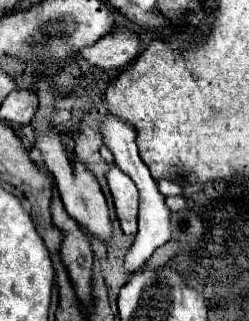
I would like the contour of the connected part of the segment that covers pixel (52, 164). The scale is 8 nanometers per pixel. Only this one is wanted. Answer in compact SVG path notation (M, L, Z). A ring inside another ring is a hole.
M39 81L37 83L39 91L39 111L35 113L33 117L33 127L37 129L37 147L43 155L43 161L47 165L47 169L51 169L55 181L57 181L57 189L59 189L59 195L61 195L61 201L65 201L65 211L69 213L69 217L73 217L81 227L85 227L93 237L97 237L99 241L107 241L111 237L111 219L109 219L109 207L107 207L107 201L101 193L101 187L97 183L97 179L93 177L93 173L77 159L71 159L69 153L65 151L65 145L59 141L57 137L57 129L47 125L47 115L55 109L55 101L53 101L53 93L49 89L49 85L45 81Z

